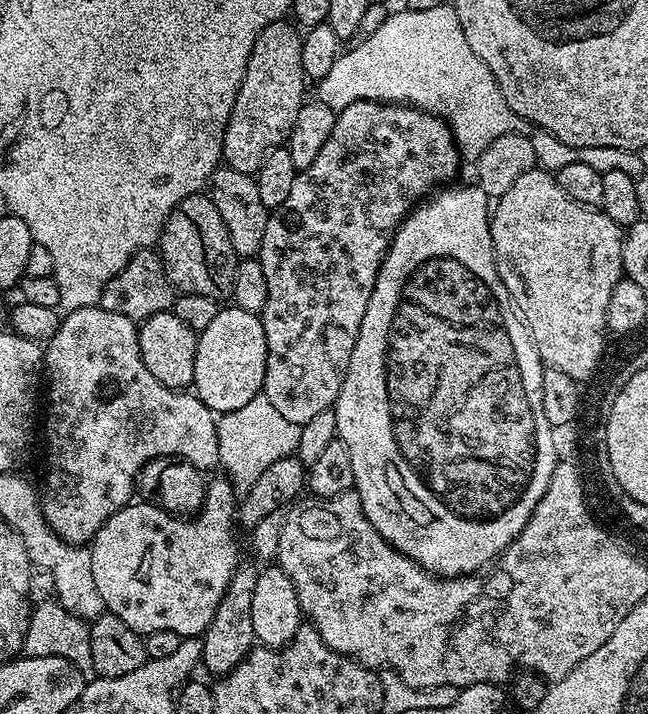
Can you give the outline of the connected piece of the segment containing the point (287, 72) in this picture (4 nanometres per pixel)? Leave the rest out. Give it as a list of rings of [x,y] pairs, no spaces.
[[[287,19],[276,20],[254,42],[254,50],[250,50],[250,62],[246,62],[246,74],[242,74],[242,82],[238,86],[238,94],[234,98],[234,110],[230,110],[230,122],[224,131],[223,163],[229,168],[254,174],[262,166],[266,154],[273,148],[281,147],[287,141],[294,121],[298,119],[298,110],[303,106],[306,93],[304,84],[306,77],[302,70],[301,29]]]

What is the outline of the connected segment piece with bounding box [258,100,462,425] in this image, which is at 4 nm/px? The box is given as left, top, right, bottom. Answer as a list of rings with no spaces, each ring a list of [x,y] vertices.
[[[359,100],[336,113],[334,130],[330,130],[330,138],[326,138],[326,146],[322,146],[318,158],[314,158],[314,162],[310,162],[310,166],[297,171],[294,186],[290,186],[290,195],[287,196],[286,202],[282,202],[282,206],[271,209],[266,222],[266,235],[262,237],[262,246],[258,257],[262,266],[262,274],[266,274],[266,306],[262,313],[262,319],[268,357],[266,358],[266,374],[264,375],[262,394],[287,421],[302,425],[310,422],[310,418],[322,414],[322,410],[332,408],[335,405],[338,394],[342,390],[342,382],[346,378],[346,370],[350,366],[350,354],[354,354],[354,342],[358,342],[358,330],[362,326],[366,306],[370,306],[370,294],[374,290],[378,270],[396,236],[396,231],[400,228],[404,217],[429,193],[455,181],[452,179],[455,178],[460,164],[462,165],[462,157],[456,148],[456,139],[452,137],[450,126],[440,117],[432,116],[420,108],[406,104],[389,104],[382,100]]]

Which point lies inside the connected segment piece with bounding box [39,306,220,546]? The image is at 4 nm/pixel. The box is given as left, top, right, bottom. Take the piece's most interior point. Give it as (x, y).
(107, 415)

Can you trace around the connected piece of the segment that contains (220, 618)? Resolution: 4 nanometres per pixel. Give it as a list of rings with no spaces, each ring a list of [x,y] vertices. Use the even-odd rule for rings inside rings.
[[[241,565],[233,574],[227,590],[207,628],[202,633],[202,664],[219,678],[233,672],[244,661],[256,644],[254,634],[254,587],[259,573],[257,569]]]

